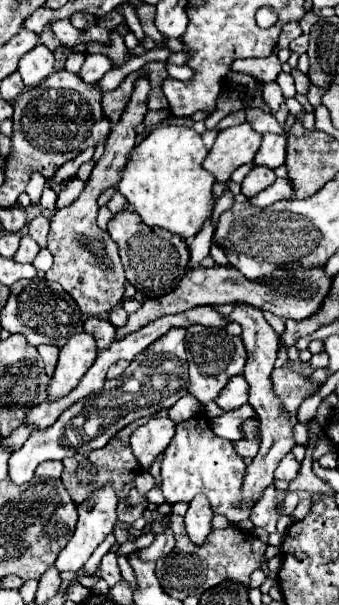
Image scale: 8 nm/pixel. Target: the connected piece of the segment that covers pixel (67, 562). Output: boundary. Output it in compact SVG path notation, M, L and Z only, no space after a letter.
M105 486L103 490L99 490L91 498L87 498L83 504L79 504L79 508L77 508L79 510L77 528L75 528L69 544L59 552L57 562L55 562L55 568L59 572L77 572L89 560L89 556L95 552L95 548L107 538L107 534L113 532L113 526L117 522L117 512L115 512L117 500L119 500L117 494L109 486Z

